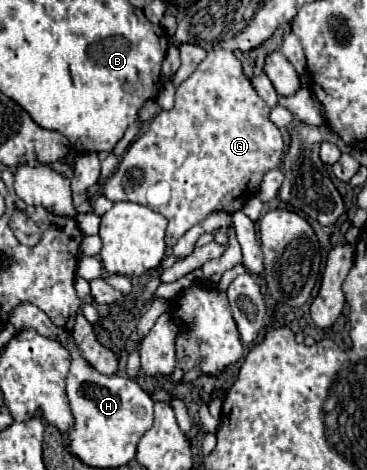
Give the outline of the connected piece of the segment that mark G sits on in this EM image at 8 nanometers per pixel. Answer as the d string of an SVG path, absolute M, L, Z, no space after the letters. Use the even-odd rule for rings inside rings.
M215 49L215 51L209 51L207 57L197 65L197 69L179 85L177 89L177 97L175 97L175 107L171 111L161 111L157 117L151 119L147 131L143 131L131 145L129 149L125 151L119 167L115 169L115 173L105 181L103 189L101 189L101 195L107 197L109 201L117 203L117 201L133 201L133 203L139 203L139 205L145 205L161 215L165 215L169 219L169 227L167 227L167 235L165 235L165 241L169 247L173 247L177 243L177 239L189 231L195 223L199 223L201 219L205 219L211 211L227 211L227 213L235 213L239 211L245 201L249 201L257 189L259 189L259 183L263 179L263 175L269 171L269 169L275 169L279 167L281 163L281 157L285 153L285 143L283 143L283 137L281 137L281 131L269 121L269 105L257 95L257 91L253 89L251 81L243 75L243 69L241 69L241 61L233 55L233 51L229 49Z

